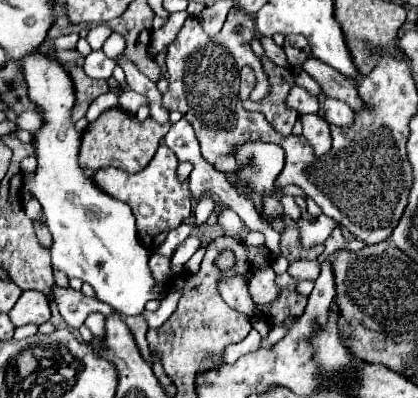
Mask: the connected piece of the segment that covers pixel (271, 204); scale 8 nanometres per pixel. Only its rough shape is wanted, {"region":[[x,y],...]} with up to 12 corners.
{"region":[[278,195],[264,197],[266,217],[284,215]]}

